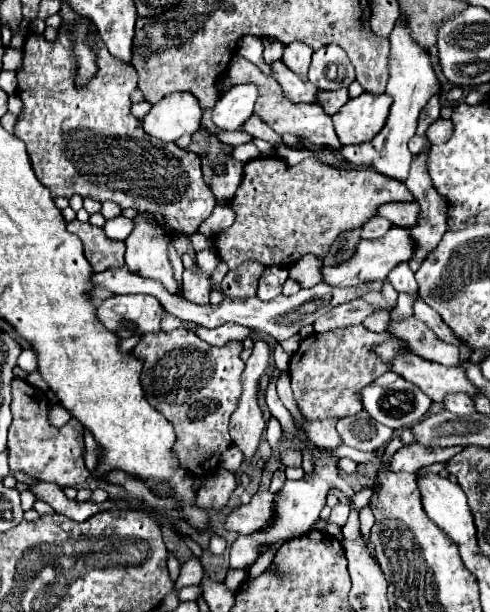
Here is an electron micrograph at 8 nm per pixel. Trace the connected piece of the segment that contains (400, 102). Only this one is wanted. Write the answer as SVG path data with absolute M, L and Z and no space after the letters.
M398 17L388 39L390 39L390 79L388 79L386 93L394 99L388 121L386 121L384 129L372 141L366 141L360 145L348 145L348 147L344 147L342 153L350 163L354 163L358 167L370 167L390 179L404 183L406 175L410 171L410 163L412 163L412 153L408 149L408 141L416 133L418 115L420 115L422 107L430 101L430 97L442 93L442 85L430 67L428 53L418 43L414 43L404 17Z

